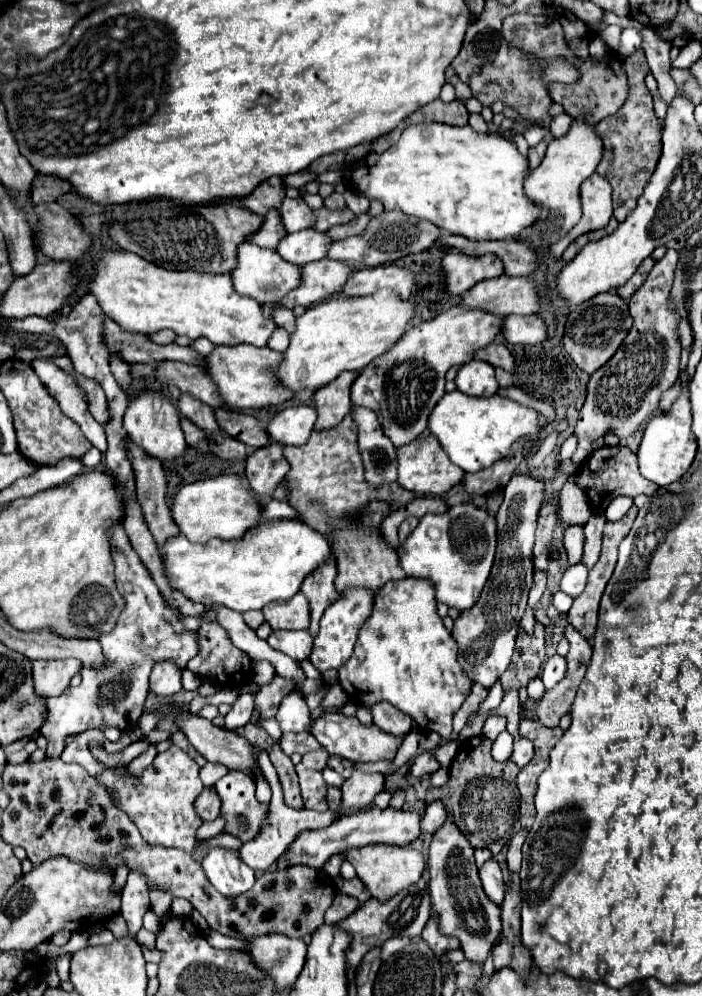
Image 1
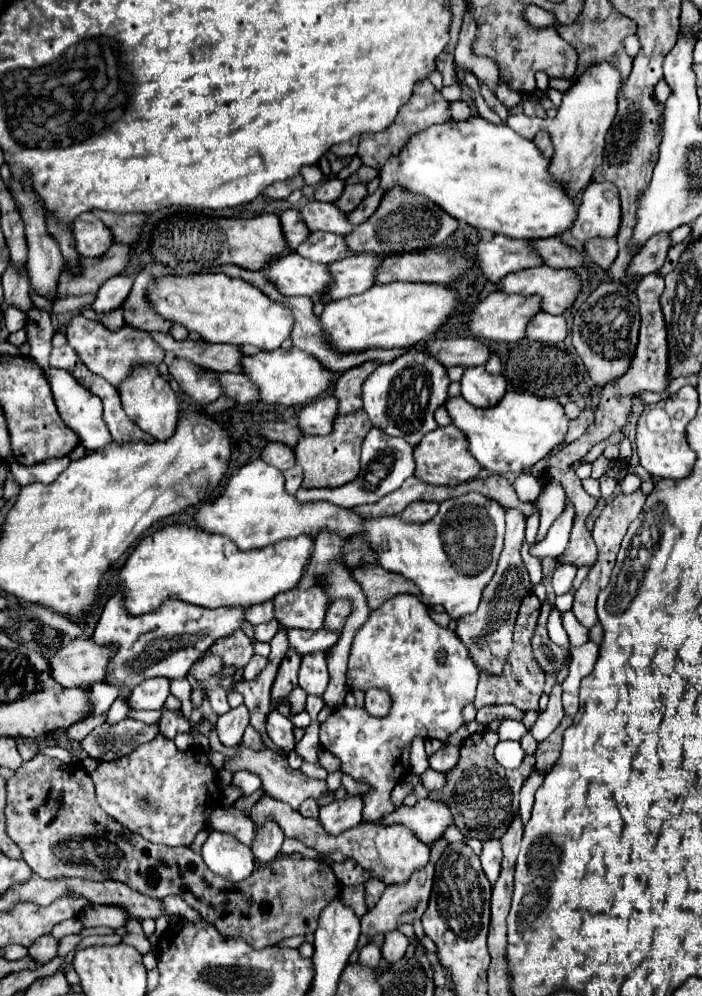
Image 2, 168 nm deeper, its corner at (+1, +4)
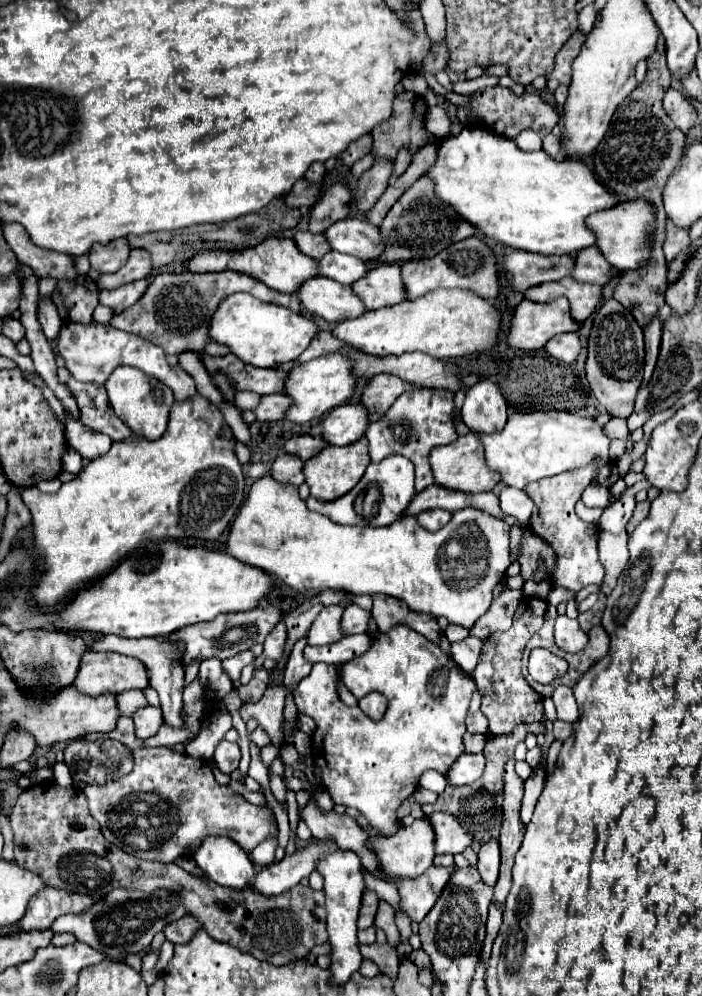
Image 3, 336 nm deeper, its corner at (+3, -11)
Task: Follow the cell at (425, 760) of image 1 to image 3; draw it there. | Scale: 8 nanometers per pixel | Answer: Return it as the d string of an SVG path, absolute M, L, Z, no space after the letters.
M482 753L478 755L460 755L460 759L450 767L448 783L450 785L470 785L476 779L482 777L482 771L486 767L486 759Z

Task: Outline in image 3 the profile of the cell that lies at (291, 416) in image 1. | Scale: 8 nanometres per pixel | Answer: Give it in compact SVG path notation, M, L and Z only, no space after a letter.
M340 405L324 417L322 437L330 445L350 445L366 435L368 425L370 421L364 405Z

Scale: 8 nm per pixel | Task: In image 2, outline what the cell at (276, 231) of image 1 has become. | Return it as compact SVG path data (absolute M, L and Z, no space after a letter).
M286 210L280 214L280 222L282 222L282 232L284 232L284 240L288 244L290 250L296 250L298 244L308 236L308 228L304 226L298 210Z

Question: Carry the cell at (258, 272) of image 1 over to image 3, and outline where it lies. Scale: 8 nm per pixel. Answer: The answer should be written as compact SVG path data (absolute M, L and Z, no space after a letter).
M314 277L306 281L300 287L298 297L306 311L326 319L328 323L340 323L366 313L364 303L358 295L354 295L350 285L336 283L328 277Z

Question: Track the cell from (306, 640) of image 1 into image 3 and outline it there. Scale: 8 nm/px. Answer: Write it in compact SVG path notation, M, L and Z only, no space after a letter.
M368 633L362 635L348 635L332 645L322 647L306 647L304 657L312 663L328 663L328 665L344 665L360 655L364 655L372 647L372 637Z

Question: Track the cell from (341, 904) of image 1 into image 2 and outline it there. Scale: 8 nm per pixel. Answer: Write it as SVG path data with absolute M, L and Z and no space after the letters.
M346 886L340 892L340 900L344 906L350 906L354 910L354 914L360 918L366 912L366 904L364 904L364 886Z

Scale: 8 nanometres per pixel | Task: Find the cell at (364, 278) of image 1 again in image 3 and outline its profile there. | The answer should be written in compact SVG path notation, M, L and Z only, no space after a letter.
M470 237L464 241L458 241L444 251L440 251L434 259L422 259L422 261L408 261L402 265L402 279L406 285L408 299L416 299L420 295L426 295L434 289L472 289L476 295L482 295L484 299L496 299L500 295L500 271L494 251L480 239Z

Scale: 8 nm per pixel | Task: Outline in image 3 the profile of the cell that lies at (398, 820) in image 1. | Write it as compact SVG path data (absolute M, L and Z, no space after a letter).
M434 813L430 815L436 833L436 853L462 853L466 847L472 845L474 835L466 831L458 819L450 813Z

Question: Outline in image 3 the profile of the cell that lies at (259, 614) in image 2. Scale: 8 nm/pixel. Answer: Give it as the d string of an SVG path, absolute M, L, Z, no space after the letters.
M280 621L274 631L266 637L263 642L263 651L260 656L255 659L255 669L263 666L266 659L280 661L284 657L284 645L286 645L286 625Z

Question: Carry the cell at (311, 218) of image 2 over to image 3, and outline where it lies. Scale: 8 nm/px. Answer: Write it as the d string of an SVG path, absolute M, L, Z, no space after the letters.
M348 217L334 223L326 229L326 237L334 251L354 255L362 261L376 263L386 249L386 241L380 237L380 227L358 217Z

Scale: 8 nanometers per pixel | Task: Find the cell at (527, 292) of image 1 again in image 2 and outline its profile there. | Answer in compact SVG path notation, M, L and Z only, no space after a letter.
M536 266L530 270L518 270L504 276L498 290L520 296L540 296L542 312L562 314L570 308L580 292L580 282L572 270L554 270L548 266Z

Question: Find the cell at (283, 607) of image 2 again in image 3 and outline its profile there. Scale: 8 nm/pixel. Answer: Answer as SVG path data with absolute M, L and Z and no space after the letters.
M330 605L326 609L320 611L320 615L316 617L312 629L308 631L308 645L328 645L328 643L336 643L342 635L342 605Z

